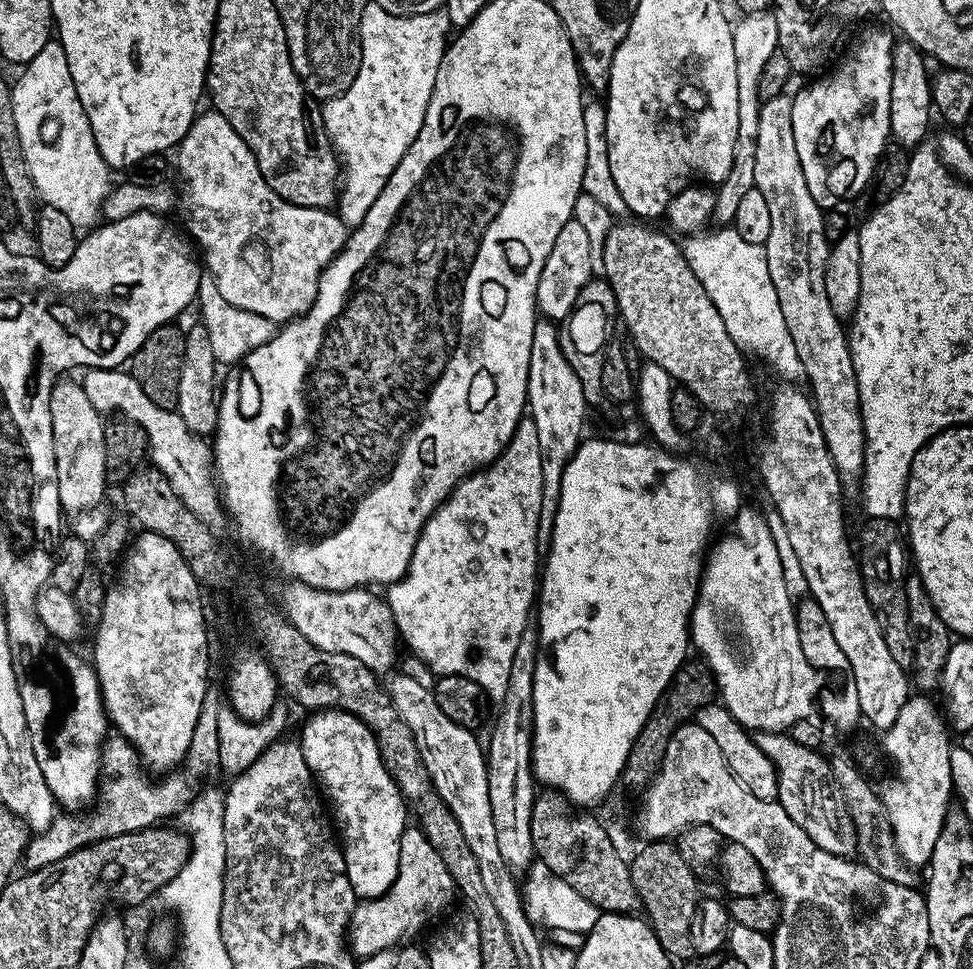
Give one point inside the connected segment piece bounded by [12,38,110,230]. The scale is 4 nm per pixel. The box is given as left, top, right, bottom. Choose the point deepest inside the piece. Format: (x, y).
(69, 175)

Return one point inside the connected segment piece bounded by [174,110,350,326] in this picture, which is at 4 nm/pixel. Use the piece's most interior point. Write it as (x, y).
(266, 255)

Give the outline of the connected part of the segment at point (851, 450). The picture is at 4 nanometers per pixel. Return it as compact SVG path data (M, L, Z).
M781 94L761 103L758 138L754 150L754 182L762 198L766 198L770 209L770 238L763 244L766 262L770 266L770 282L774 282L786 330L790 330L790 338L794 338L794 350L798 350L800 365L804 367L803 379L808 380L807 387L820 416L822 434L826 438L830 458L834 458L834 466L840 475L841 484L845 489L852 490L855 484L857 487L861 483L864 474L864 423L860 417L858 382L842 321L834 314L826 298L826 258L830 243L824 233L825 213L814 202L806 186L806 174L802 174L802 162L798 162L798 146L794 142L792 125L791 95Z

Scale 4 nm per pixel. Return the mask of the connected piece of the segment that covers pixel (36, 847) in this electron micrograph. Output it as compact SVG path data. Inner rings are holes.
M112 734L107 737L102 753L102 768L106 775L98 792L98 799L91 805L92 812L83 814L60 814L46 831L33 835L24 850L22 864L25 869L48 868L54 862L66 858L71 852L95 844L111 836L139 834L143 828L159 825L167 816L183 813L194 792L180 774L168 774L155 784L153 777L142 767L142 761L135 748L125 736Z

